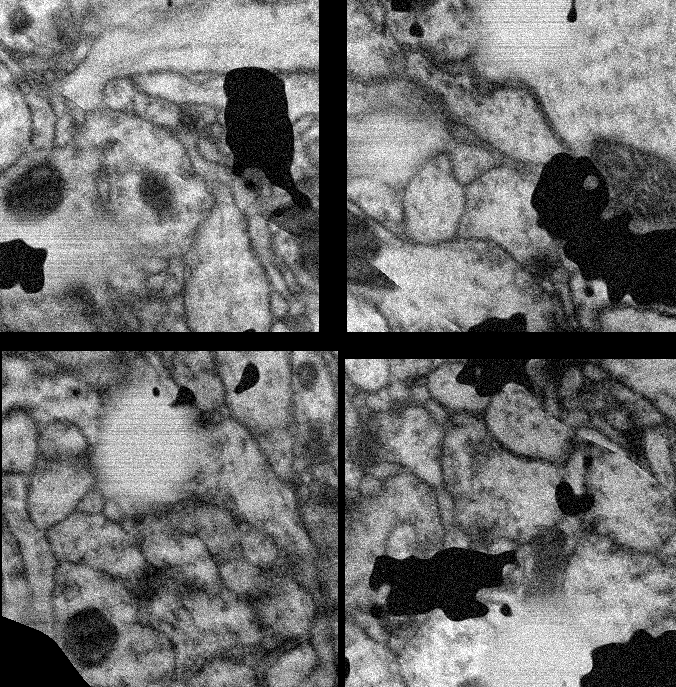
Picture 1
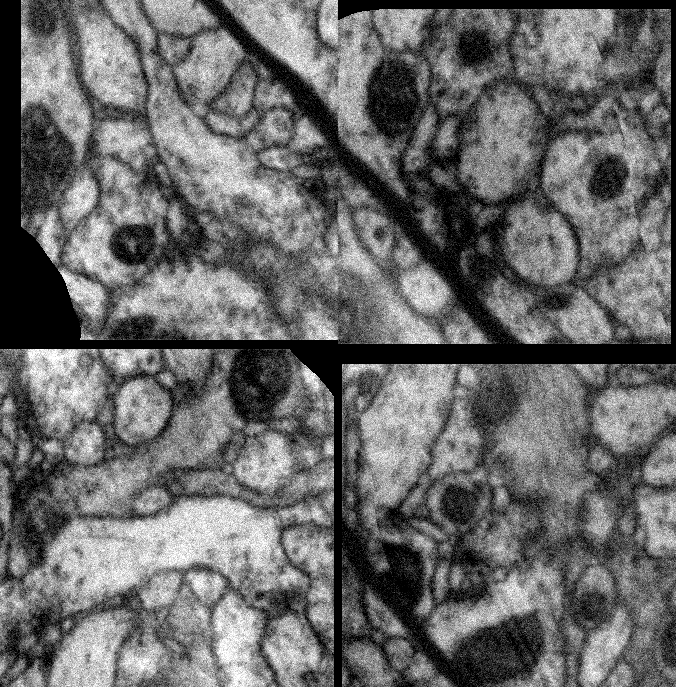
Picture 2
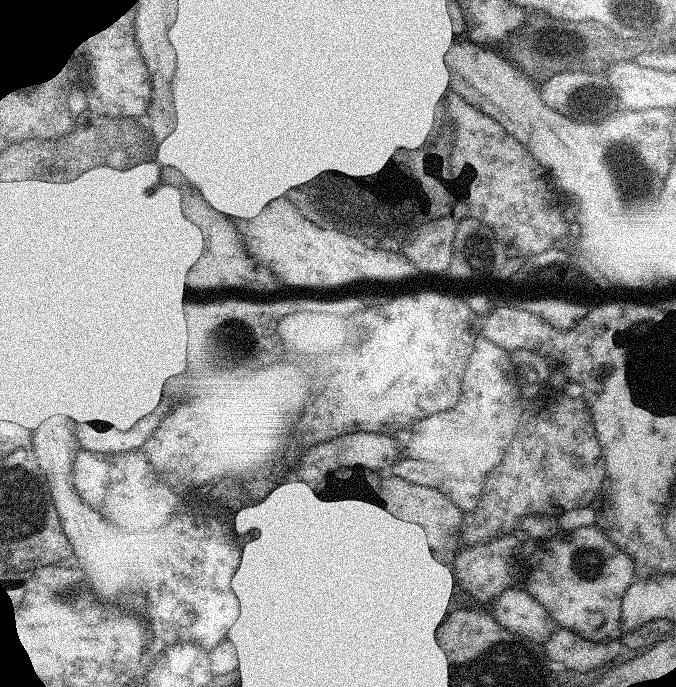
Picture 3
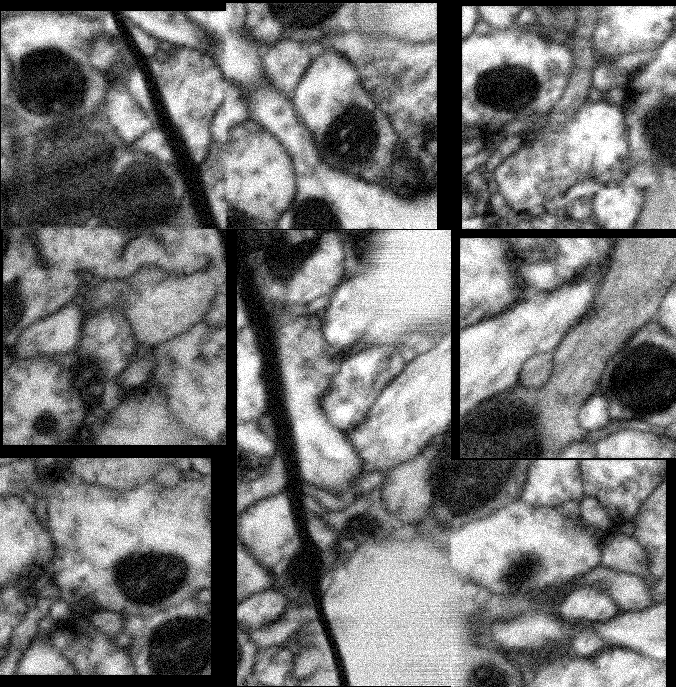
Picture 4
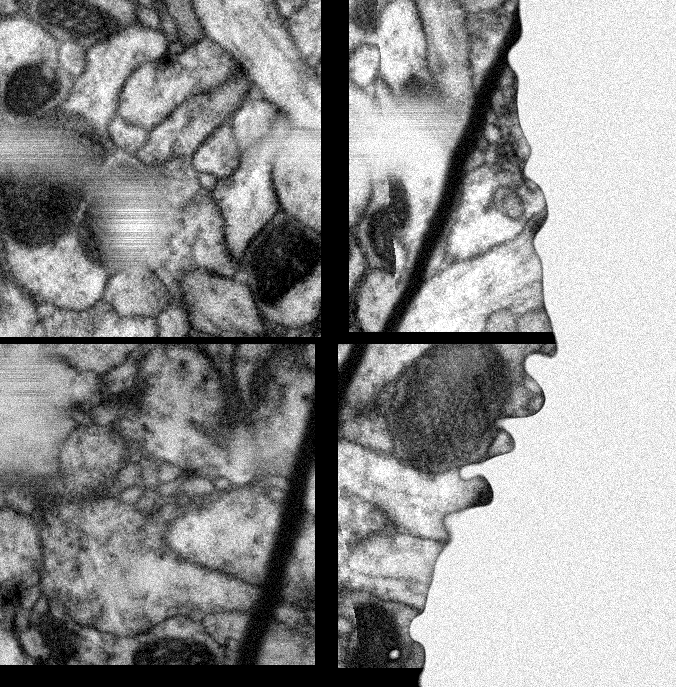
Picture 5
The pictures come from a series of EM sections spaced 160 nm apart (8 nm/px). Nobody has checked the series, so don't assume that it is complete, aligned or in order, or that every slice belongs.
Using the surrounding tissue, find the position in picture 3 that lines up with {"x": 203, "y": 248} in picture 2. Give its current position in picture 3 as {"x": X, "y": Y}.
{"x": 588, "y": 498}

